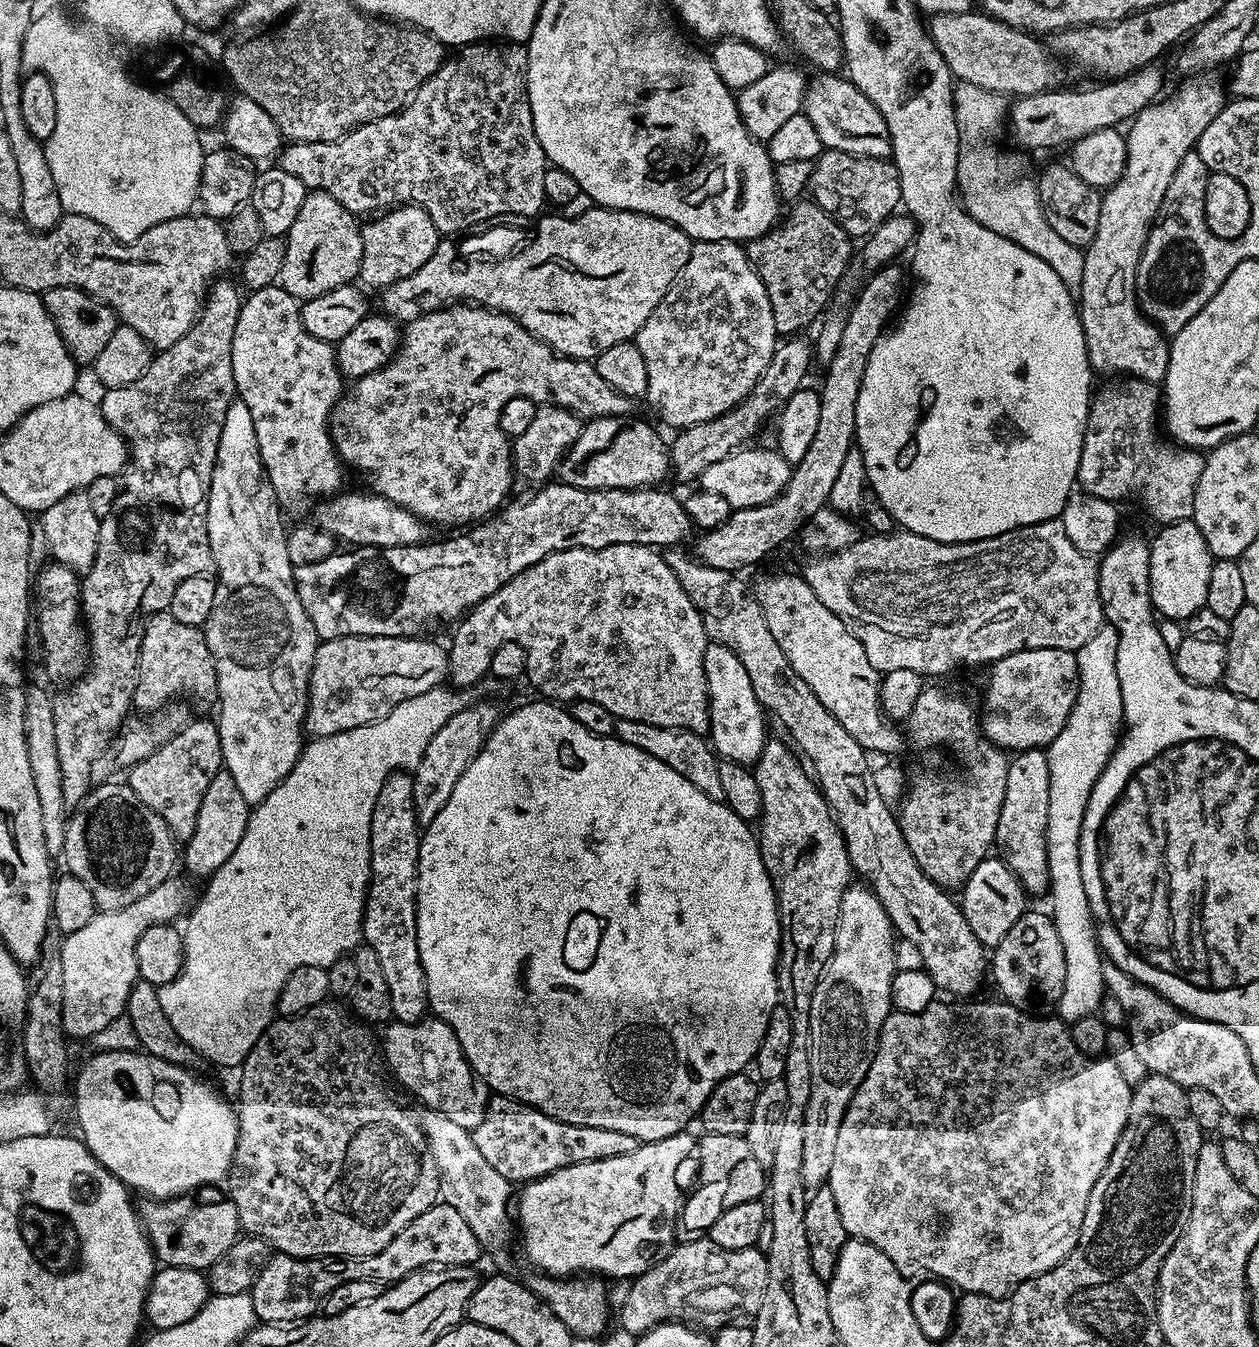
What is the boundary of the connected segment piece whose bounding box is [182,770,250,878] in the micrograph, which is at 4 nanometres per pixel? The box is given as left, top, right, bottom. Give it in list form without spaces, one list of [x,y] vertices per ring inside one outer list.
[[[226,770],[214,774],[210,778],[210,786],[206,789],[206,795],[202,797],[202,810],[198,810],[198,826],[194,826],[194,834],[186,841],[182,848],[182,864],[185,864],[196,876],[207,878],[234,854],[238,842],[242,842],[242,834],[246,834],[246,822],[250,805],[242,793],[238,791],[238,785],[234,778]]]

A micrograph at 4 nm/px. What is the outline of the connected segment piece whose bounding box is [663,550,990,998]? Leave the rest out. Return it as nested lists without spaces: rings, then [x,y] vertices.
[[[684,550],[665,551],[664,561],[670,566],[670,570],[674,570],[690,602],[694,602],[709,641],[726,646],[731,652],[736,653],[738,662],[742,662],[742,666],[746,666],[746,674],[750,674],[750,682],[754,686],[754,694],[760,707],[765,713],[772,715],[773,712],[776,715],[777,722],[784,727],[783,735],[790,741],[791,747],[801,757],[806,758],[810,771],[820,786],[820,792],[826,798],[828,807],[832,809],[832,815],[836,818],[836,824],[840,827],[853,869],[859,875],[861,872],[862,875],[868,876],[867,883],[882,902],[893,929],[903,939],[914,942],[914,947],[922,954],[923,971],[936,983],[937,989],[941,993],[949,992],[950,995],[956,996],[952,998],[975,997],[972,995],[983,986],[986,969],[990,964],[985,946],[978,942],[978,938],[974,938],[974,930],[970,930],[970,922],[966,922],[959,903],[955,899],[951,900],[948,897],[951,895],[929,878],[918,866],[914,854],[910,854],[910,846],[906,846],[906,838],[900,829],[897,813],[882,799],[877,787],[874,786],[873,769],[868,766],[869,753],[865,752],[858,742],[854,742],[854,738],[850,738],[850,734],[846,734],[842,726],[838,726],[838,718],[834,718],[834,714],[830,714],[830,710],[826,710],[826,706],[822,706],[822,702],[814,698],[814,690],[810,690],[810,686],[806,686],[806,682],[802,682],[802,678],[794,674],[794,666],[786,662],[786,654],[782,654],[778,642],[774,642],[774,634],[770,634],[770,626],[766,626],[762,606],[757,602],[753,589],[749,585],[747,588],[739,580],[741,577],[737,573],[714,569],[713,566],[701,563],[700,560],[691,555],[688,557],[680,551]]]

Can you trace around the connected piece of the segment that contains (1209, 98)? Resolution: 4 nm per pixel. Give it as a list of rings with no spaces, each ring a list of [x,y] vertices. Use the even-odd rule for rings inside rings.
[[[1192,74],[1180,84],[1180,89],[1173,96],[1165,95],[1155,104],[1146,106],[1127,125],[1126,162],[1124,173],[1116,184],[1111,184],[1100,198],[1100,213],[1098,214],[1098,230],[1094,234],[1094,242],[1090,242],[1083,249],[1084,265],[1082,266],[1082,286],[1078,293],[1078,311],[1088,364],[1093,373],[1121,372],[1124,378],[1138,380],[1163,381],[1168,365],[1169,341],[1165,333],[1161,332],[1136,303],[1136,275],[1138,262],[1142,258],[1142,250],[1148,241],[1152,229],[1152,221],[1156,219],[1158,210],[1162,206],[1162,198],[1166,195],[1166,186],[1170,186],[1170,178],[1178,170],[1182,158],[1195,149],[1198,138],[1202,138],[1202,130],[1218,118],[1226,103],[1226,88],[1216,84],[1212,74]]]

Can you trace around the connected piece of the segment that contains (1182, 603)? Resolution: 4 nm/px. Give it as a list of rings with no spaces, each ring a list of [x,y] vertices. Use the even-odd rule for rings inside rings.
[[[1192,519],[1175,520],[1173,524],[1163,525],[1156,537],[1151,537],[1148,553],[1150,554],[1150,598],[1153,609],[1168,622],[1183,622],[1208,603],[1206,590],[1210,590],[1210,570],[1214,563],[1212,551],[1202,538],[1202,530]]]

